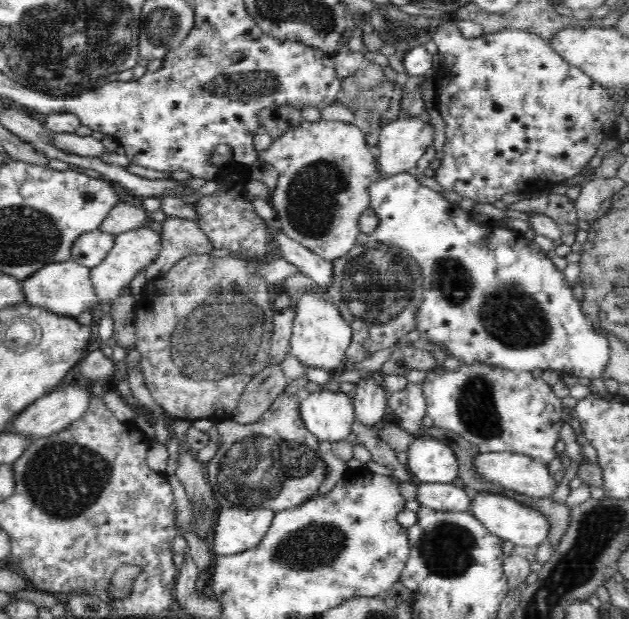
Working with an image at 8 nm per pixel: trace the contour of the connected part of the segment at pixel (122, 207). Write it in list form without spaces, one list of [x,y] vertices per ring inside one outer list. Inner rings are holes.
[[[119,203],[113,207],[108,217],[101,222],[98,230],[111,232],[113,236],[116,236],[148,225],[150,222],[149,216],[149,212],[144,207],[129,205],[129,203]]]

